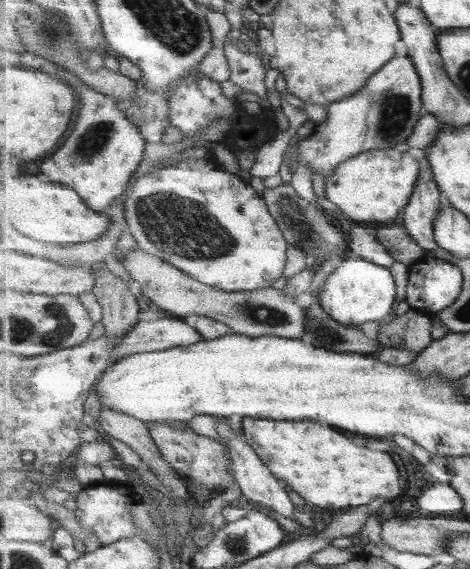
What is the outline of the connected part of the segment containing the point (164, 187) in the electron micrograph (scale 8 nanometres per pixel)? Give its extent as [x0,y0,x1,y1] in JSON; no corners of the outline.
[125,159,288,292]

